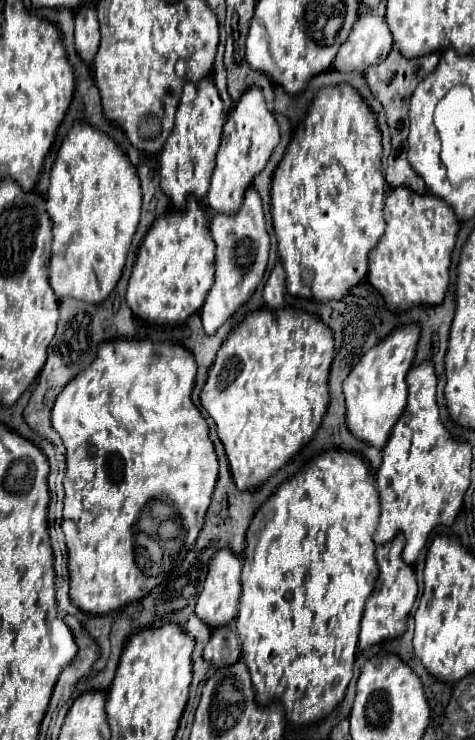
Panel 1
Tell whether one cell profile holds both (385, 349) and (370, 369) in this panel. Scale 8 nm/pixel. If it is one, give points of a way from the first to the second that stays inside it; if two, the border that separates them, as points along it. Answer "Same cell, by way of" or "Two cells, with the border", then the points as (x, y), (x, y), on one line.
Same cell, by way of (371, 369)

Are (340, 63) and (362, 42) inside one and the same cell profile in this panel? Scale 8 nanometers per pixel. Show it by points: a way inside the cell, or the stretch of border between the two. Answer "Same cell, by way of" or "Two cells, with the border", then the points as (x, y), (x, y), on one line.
Same cell, by way of (349, 61)

